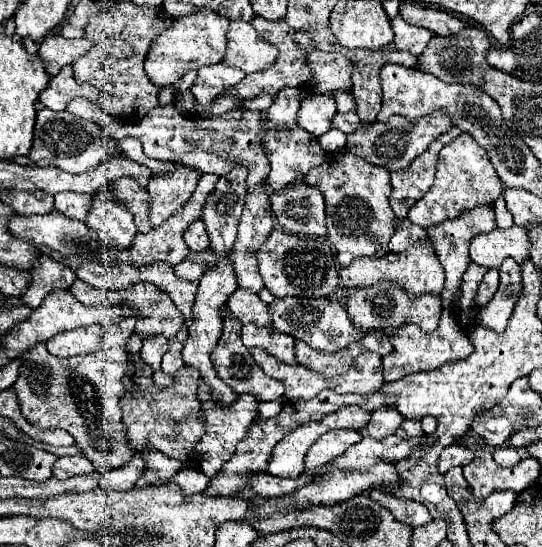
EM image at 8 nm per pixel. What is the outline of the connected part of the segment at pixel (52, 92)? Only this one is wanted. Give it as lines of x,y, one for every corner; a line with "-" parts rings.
63,66
57,76
51,78
47,90
41,92
39,102
49,108
49,110
65,110
67,104
75,98
87,98
93,106
105,110
105,94
99,94
99,88
87,84
87,82
77,82
73,78
71,66

